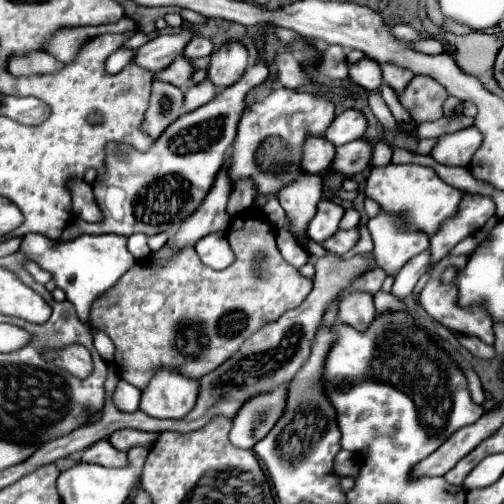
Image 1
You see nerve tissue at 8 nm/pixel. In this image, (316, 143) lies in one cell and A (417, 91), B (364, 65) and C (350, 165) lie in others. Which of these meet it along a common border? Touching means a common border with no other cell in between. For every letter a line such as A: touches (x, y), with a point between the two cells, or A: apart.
A: apart
B: apart
C: touches (332, 159)

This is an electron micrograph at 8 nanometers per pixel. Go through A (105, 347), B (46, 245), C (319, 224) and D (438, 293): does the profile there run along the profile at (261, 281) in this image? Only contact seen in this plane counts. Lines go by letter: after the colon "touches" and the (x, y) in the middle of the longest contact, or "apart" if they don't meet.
A: touches (109, 339)
B: touches (106, 291)
C: apart
D: apart

